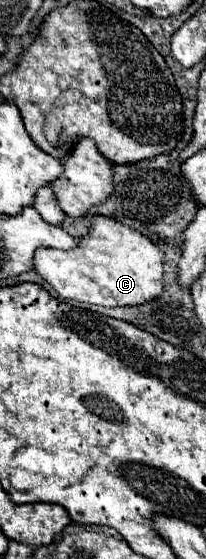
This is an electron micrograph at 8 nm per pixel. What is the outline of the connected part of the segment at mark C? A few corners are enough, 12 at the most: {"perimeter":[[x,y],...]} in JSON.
{"perimeter":[[95,217],[73,251],[37,249],[63,297],[103,307],[163,295],[163,251]]}

